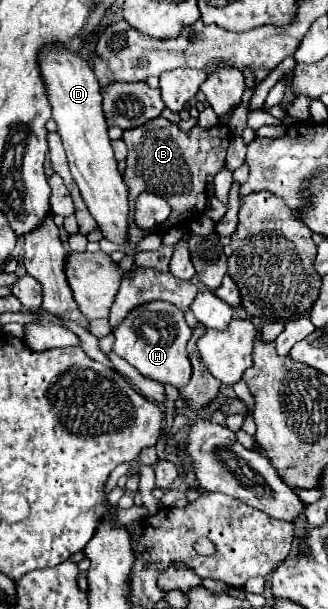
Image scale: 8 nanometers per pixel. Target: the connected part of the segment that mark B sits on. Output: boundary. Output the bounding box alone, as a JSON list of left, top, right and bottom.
[123,116,231,228]

